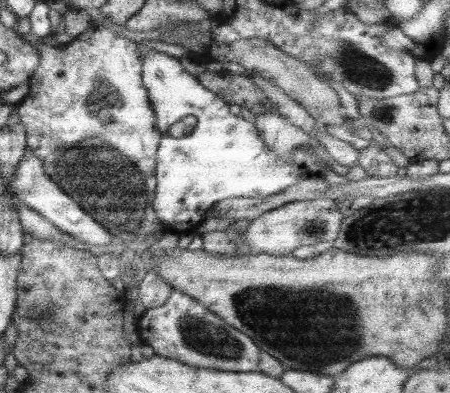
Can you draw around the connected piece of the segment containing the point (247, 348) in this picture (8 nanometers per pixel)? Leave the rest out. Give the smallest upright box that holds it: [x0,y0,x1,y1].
[135,288,259,373]

